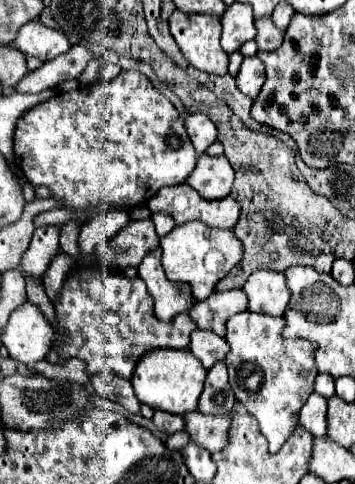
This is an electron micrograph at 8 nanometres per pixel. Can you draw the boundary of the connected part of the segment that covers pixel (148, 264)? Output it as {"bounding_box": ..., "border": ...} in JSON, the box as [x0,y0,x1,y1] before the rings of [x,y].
{"bounding_box":[138,249,196,323],"border":[[[160,249],[148,253],[148,257],[138,265],[138,277],[146,283],[148,293],[154,299],[154,315],[164,323],[172,323],[178,313],[190,311],[196,299],[190,285],[166,277],[160,255]]]}

